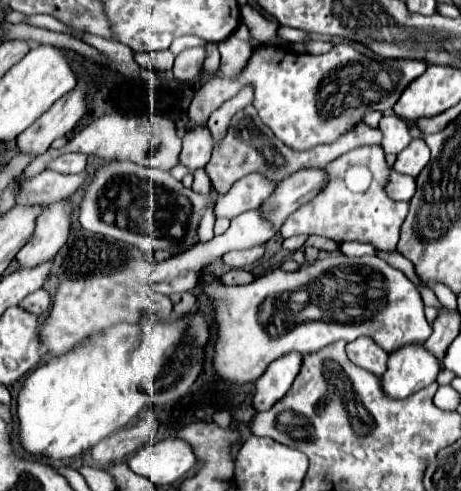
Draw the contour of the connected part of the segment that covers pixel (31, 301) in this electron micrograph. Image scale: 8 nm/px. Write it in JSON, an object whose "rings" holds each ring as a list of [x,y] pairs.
{"rings":[[[36,290],[34,294],[26,296],[26,298],[20,302],[20,306],[22,306],[24,310],[32,310],[34,314],[44,314],[44,312],[50,308],[50,304],[52,304],[52,296],[50,296],[46,290]]]}

